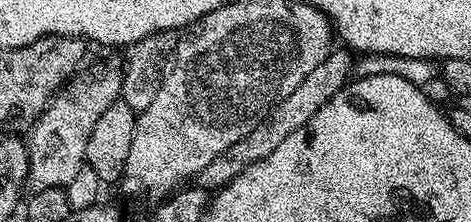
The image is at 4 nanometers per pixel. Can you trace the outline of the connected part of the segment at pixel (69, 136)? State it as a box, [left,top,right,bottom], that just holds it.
[27,67,122,189]

